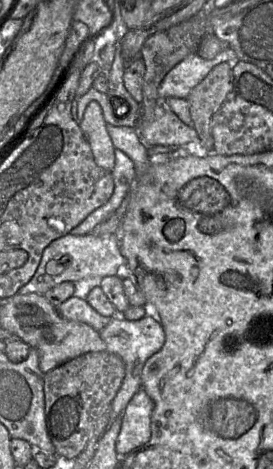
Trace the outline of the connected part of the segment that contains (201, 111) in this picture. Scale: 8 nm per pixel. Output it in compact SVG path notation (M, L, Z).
M220 63L186 97L201 152L213 152L212 119L230 92L232 81L233 70L230 64Z

